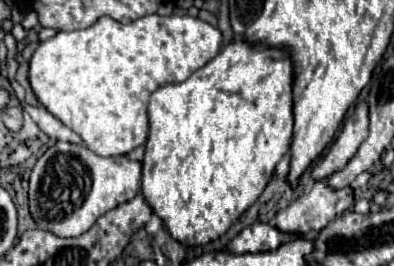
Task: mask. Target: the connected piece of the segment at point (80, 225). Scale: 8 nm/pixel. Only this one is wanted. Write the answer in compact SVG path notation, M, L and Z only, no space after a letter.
M58 141L52 145L34 165L30 175L30 213L40 229L52 231L58 237L78 237L84 231L88 231L96 219L110 209L128 203L136 197L140 191L140 177L142 177L142 163L132 161L126 155L122 157L100 157L94 151L90 151L84 143L64 143Z

